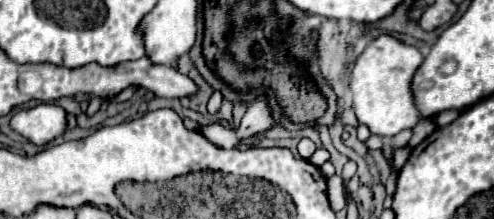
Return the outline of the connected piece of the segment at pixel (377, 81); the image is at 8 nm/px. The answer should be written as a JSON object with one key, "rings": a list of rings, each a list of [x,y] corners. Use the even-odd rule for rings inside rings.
{"rings":[[[390,34],[374,38],[358,56],[352,68],[350,88],[354,94],[354,110],[360,124],[366,124],[372,134],[392,138],[400,130],[412,128],[418,122],[418,108],[410,92],[410,80],[424,56],[416,46],[404,44]]]}

